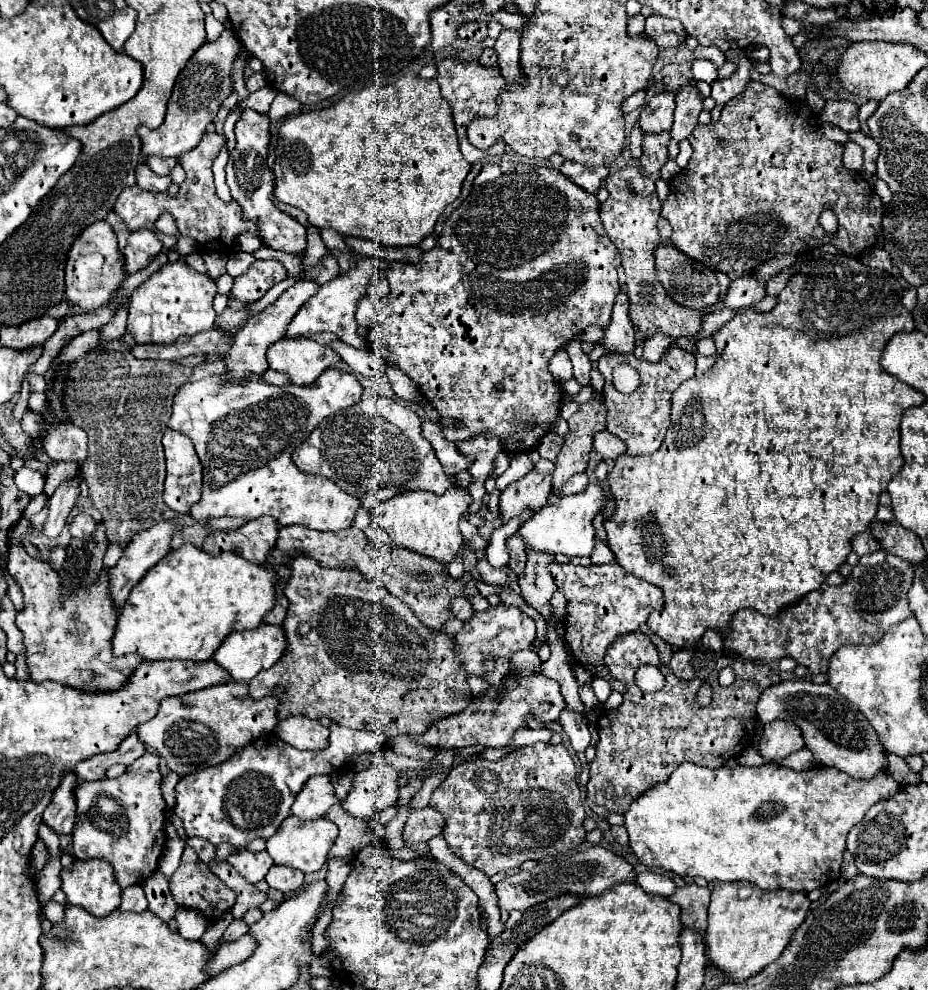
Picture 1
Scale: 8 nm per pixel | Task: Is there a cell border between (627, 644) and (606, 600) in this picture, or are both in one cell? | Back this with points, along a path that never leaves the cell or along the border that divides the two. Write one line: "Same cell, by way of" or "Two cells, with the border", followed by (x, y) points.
Two cells, with the border (604, 659), (610, 645), (613, 645), (618, 637), (628, 633), (643, 633), (647, 635), (655, 647)

